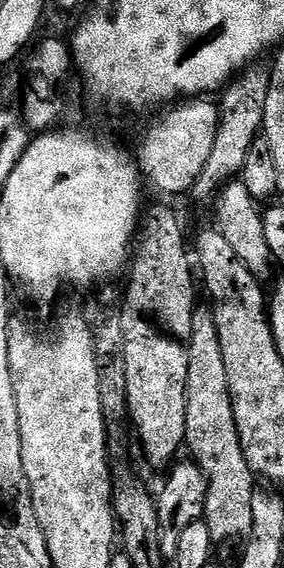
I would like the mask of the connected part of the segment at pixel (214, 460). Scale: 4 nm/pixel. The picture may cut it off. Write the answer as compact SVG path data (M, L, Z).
M199 305L194 312L192 336L188 348L188 416L186 444L189 457L204 472L208 480L208 496L204 520L216 544L233 538L245 539L252 528L252 496L256 476L244 460L236 416L232 412L232 396L228 388L228 371L224 368L224 352L220 352L220 336L216 332L214 311L209 305Z

